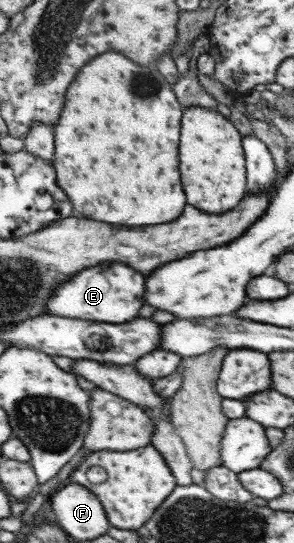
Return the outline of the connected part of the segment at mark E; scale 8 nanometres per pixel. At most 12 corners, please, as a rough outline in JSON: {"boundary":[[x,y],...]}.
{"boundary":[[124,263],[78,273],[47,313],[123,324],[144,307],[146,277]]}

